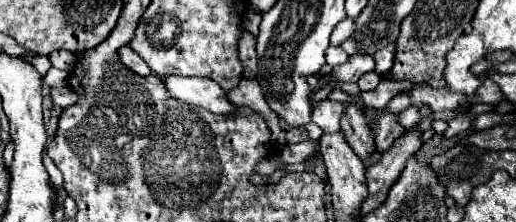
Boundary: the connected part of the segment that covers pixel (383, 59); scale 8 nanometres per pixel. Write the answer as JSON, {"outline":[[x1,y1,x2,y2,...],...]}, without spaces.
{"outline":[[394,44,378,50,378,52,374,54,374,62,376,62,376,72,378,72,378,74,388,72,388,70,392,68,392,64,394,64]]}

